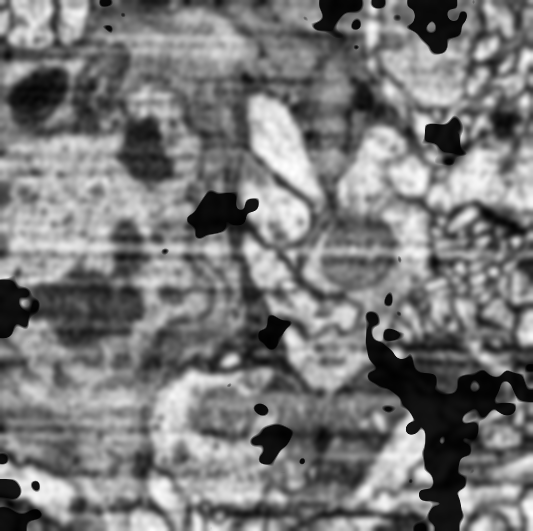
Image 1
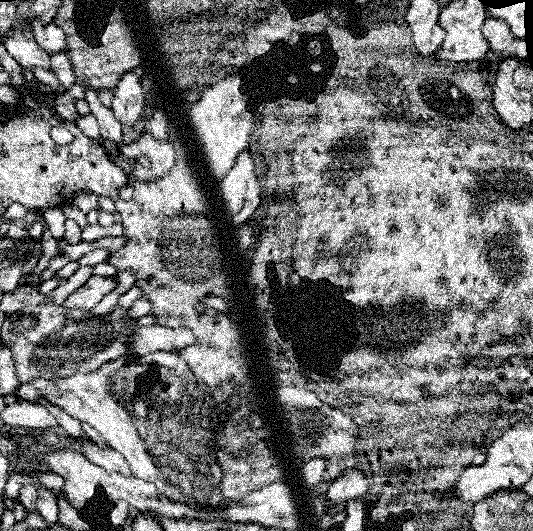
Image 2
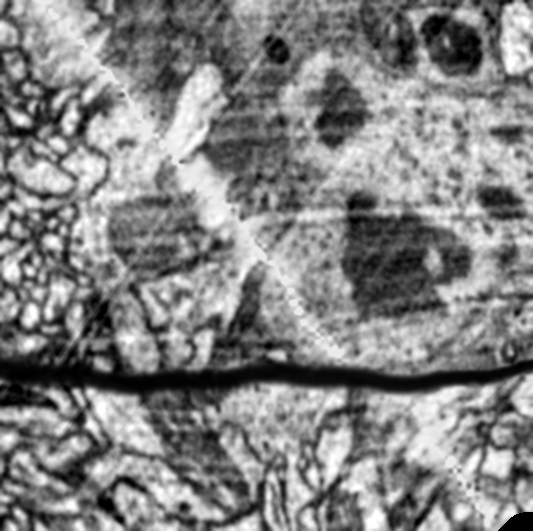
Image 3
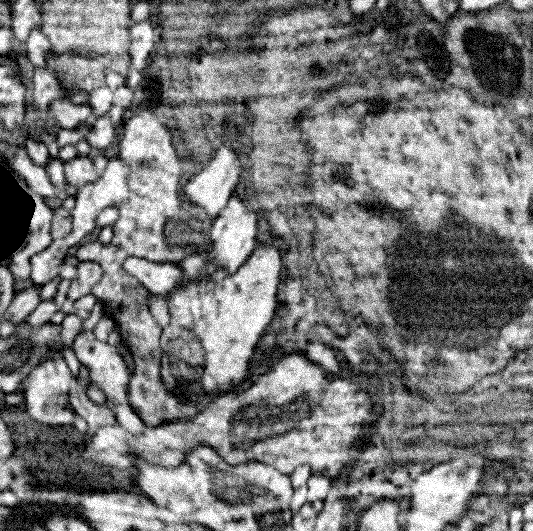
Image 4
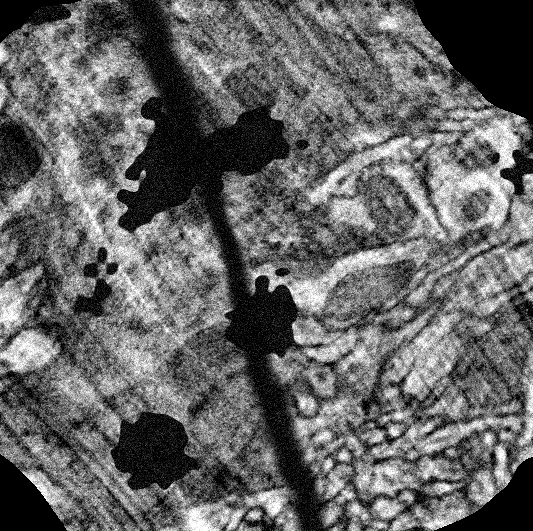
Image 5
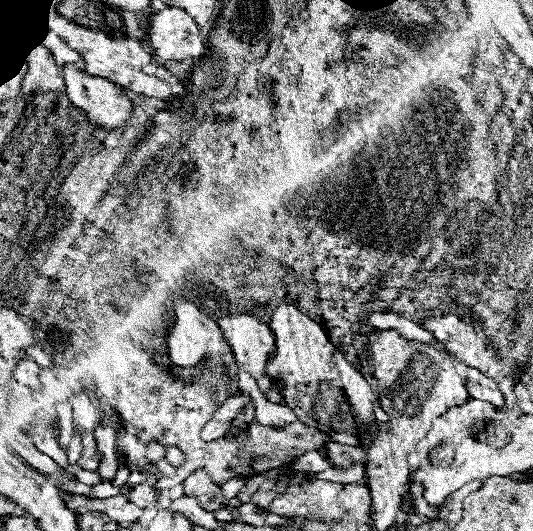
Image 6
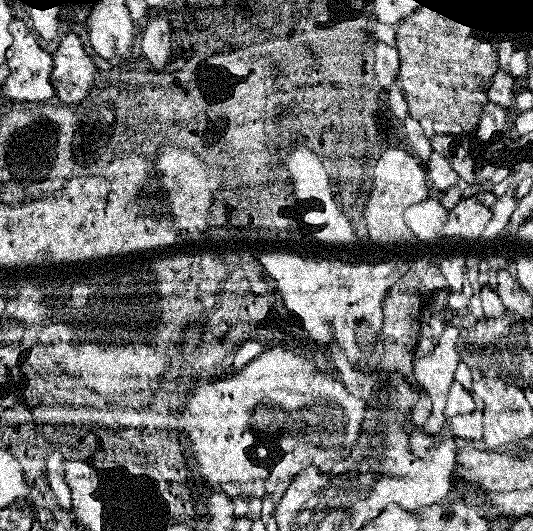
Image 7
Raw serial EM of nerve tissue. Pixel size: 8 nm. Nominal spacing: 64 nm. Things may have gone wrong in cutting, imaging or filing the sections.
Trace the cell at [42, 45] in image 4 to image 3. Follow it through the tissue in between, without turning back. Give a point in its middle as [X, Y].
[8, 36]

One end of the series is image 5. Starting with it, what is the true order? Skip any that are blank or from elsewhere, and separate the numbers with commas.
5, 6, 4, 7, 3, 1, 2

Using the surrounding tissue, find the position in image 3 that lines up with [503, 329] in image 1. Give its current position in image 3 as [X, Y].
[1, 319]

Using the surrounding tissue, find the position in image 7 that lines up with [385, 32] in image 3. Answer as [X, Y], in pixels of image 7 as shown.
[101, 125]

